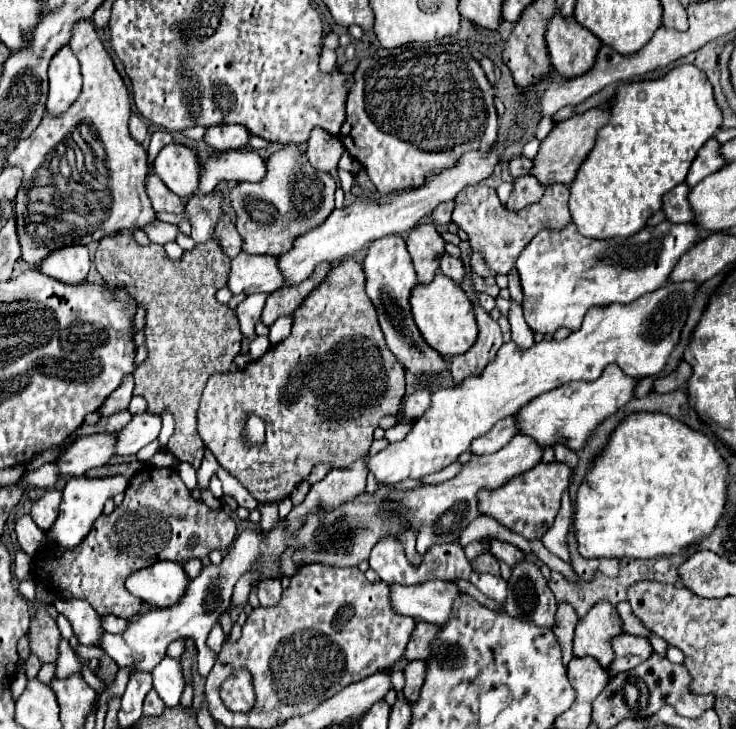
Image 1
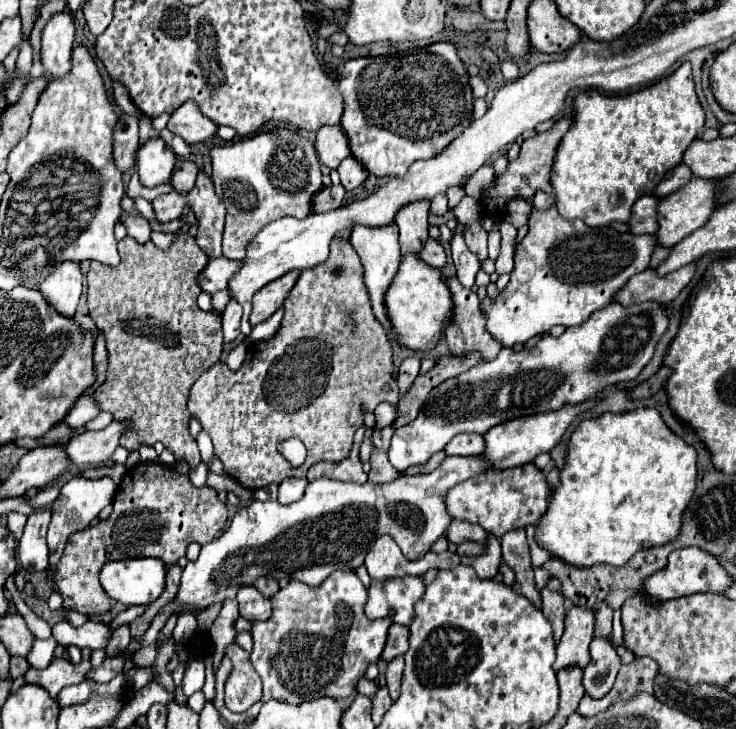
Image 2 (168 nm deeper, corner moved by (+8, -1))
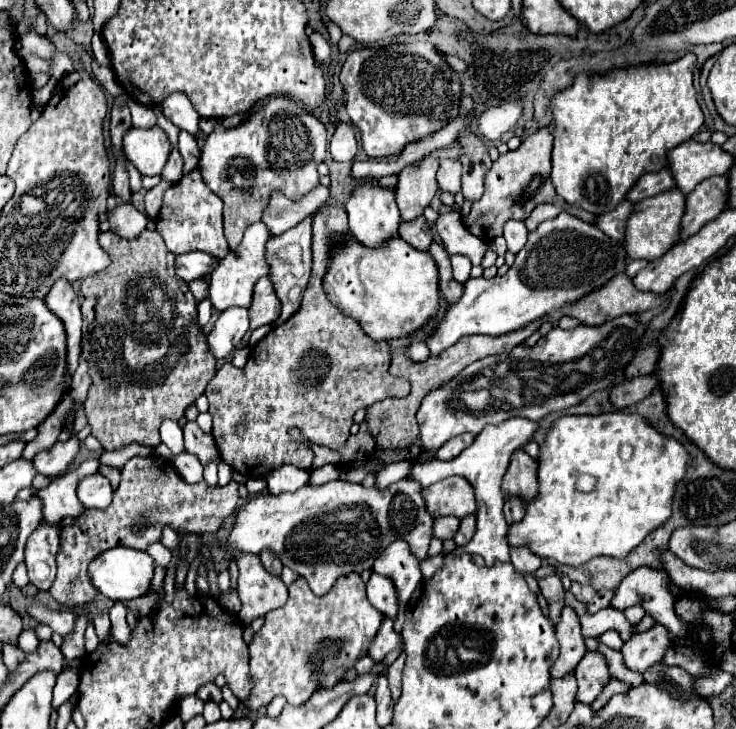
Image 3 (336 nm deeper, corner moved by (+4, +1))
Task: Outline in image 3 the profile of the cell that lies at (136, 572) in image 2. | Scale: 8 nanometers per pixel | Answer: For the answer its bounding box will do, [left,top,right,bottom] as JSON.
[89,547,155,603]

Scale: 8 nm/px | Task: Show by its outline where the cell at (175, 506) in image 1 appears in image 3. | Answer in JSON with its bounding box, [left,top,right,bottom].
[49,457,239,607]

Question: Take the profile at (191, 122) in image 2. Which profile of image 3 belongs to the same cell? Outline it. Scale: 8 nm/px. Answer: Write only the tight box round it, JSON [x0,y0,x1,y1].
[161,95,201,135]

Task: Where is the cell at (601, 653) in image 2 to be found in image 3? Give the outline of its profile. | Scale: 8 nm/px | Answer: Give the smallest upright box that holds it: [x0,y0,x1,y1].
[575,651,611,705]

